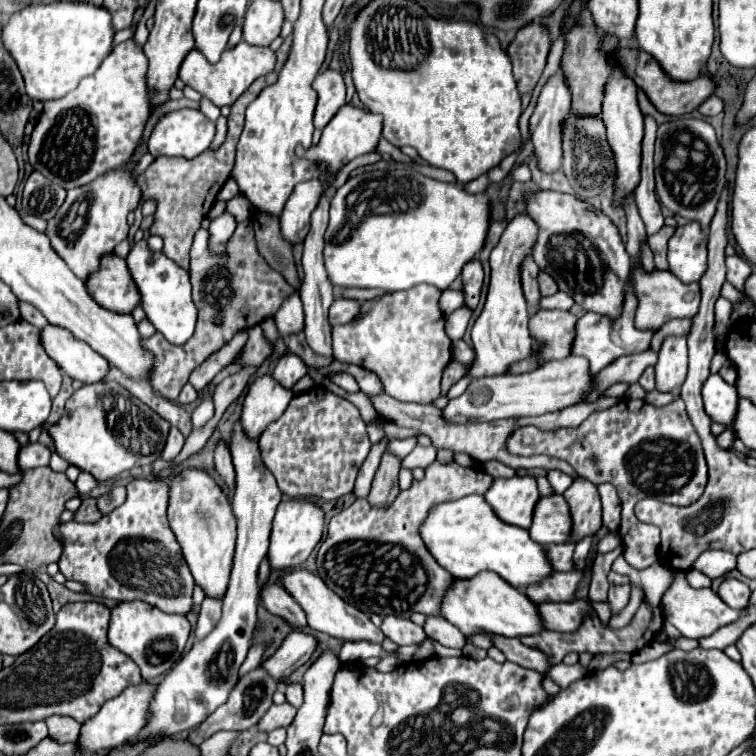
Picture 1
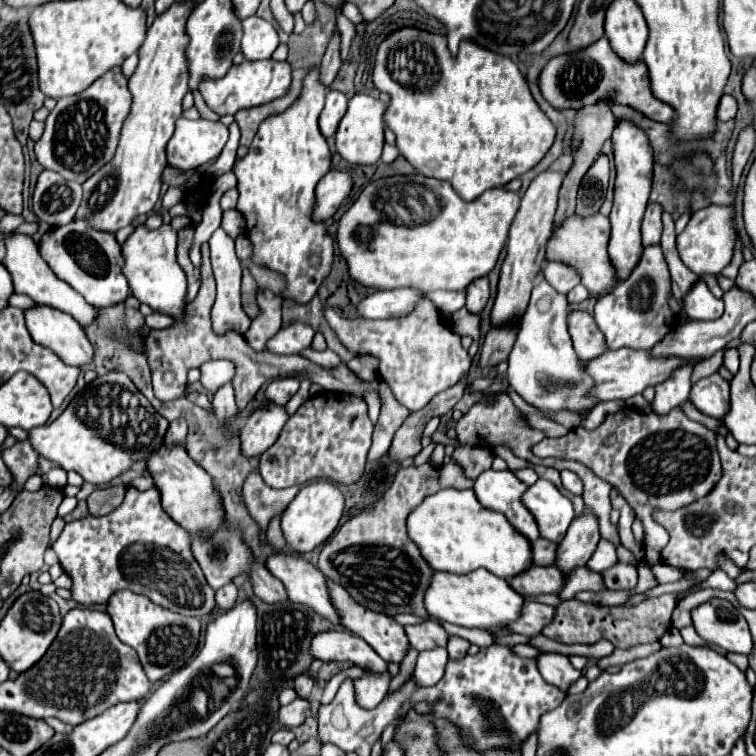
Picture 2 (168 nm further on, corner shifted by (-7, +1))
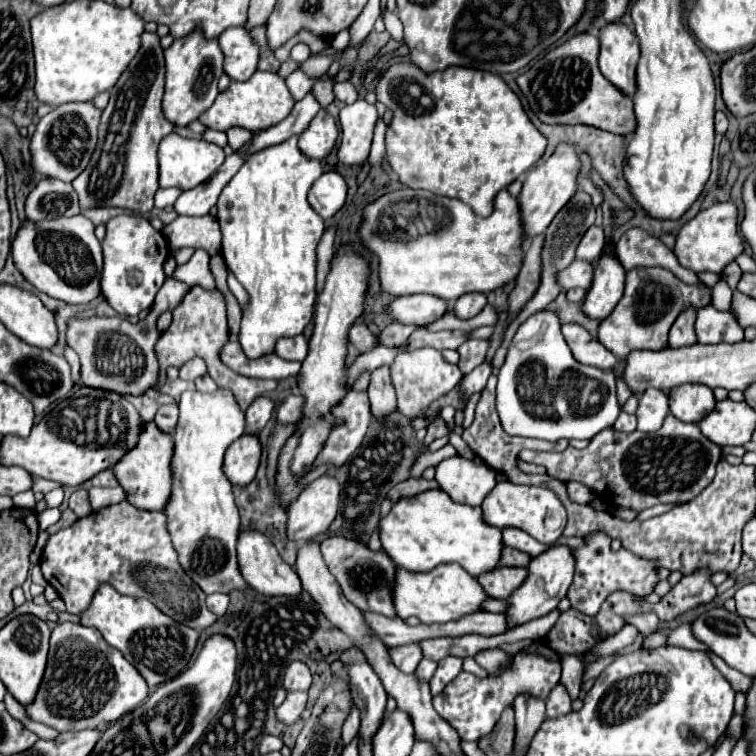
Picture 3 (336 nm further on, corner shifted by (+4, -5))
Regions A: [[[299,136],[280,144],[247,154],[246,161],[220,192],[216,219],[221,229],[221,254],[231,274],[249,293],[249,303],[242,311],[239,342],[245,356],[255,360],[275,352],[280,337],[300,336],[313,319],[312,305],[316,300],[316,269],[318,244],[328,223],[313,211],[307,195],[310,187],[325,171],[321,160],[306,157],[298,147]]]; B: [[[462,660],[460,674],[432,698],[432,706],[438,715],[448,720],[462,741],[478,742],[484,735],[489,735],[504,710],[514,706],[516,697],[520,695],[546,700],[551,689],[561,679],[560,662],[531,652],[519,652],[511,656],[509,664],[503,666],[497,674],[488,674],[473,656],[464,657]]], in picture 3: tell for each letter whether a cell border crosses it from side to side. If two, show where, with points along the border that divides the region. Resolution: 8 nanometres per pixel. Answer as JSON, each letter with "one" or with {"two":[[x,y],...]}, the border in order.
{"A":"one","B":{"two":[[462,670],[473,672],[479,676],[488,674]]}}

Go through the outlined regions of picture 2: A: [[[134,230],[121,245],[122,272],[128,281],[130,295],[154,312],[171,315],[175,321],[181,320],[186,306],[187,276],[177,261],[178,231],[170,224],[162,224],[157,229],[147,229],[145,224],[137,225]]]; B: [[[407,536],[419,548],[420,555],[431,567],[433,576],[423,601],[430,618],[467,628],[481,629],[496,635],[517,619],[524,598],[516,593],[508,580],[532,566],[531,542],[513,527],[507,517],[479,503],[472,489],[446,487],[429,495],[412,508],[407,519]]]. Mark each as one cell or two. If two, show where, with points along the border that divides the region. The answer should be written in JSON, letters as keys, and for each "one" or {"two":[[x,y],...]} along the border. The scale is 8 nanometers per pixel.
{"A":"one","B":{"two":[[433,572],[435,570],[446,570],[463,573],[483,567],[492,574],[507,580]]}}

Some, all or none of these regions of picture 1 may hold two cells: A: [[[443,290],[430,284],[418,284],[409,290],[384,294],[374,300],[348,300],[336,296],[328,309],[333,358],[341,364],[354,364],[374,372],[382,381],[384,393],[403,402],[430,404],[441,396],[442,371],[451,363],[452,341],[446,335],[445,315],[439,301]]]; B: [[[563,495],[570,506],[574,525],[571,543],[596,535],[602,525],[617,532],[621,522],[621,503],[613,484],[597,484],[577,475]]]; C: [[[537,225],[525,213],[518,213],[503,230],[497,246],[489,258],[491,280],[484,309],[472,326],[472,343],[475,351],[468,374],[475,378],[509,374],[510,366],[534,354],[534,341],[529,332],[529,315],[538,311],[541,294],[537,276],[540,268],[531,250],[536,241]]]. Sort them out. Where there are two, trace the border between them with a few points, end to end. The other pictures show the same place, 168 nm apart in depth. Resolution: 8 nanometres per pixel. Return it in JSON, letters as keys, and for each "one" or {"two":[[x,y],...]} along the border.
{"A":{"two":[[359,302],[356,314],[350,321],[331,327]]},"B":{"two":[[598,484],[597,491],[601,502],[601,522],[603,524]]},"C":{"two":[[530,255],[528,254],[519,263],[518,271],[526,309],[529,314]]}}

